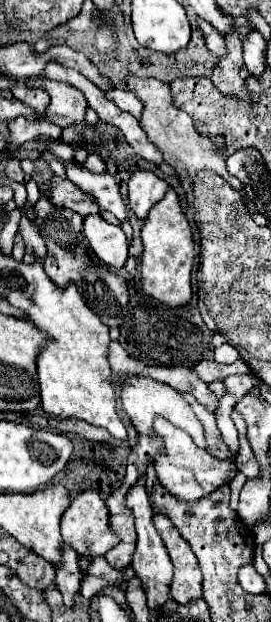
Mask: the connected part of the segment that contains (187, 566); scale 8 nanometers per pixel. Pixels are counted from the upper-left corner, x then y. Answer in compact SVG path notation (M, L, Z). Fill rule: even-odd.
M155 515L153 523L167 547L167 553L175 569L175 575L169 587L171 597L181 605L187 605L189 601L201 597L199 561L195 553L191 551L191 545L181 537L181 533L175 529L175 525L165 515Z

